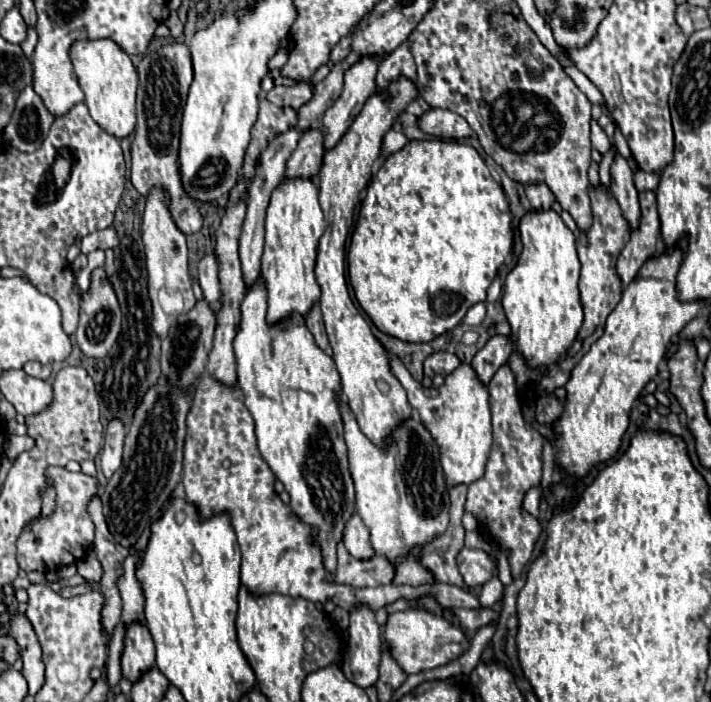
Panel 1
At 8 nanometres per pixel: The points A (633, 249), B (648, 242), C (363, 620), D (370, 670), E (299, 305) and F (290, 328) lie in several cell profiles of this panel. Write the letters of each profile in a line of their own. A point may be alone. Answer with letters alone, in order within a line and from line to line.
A B
C D
E
F

